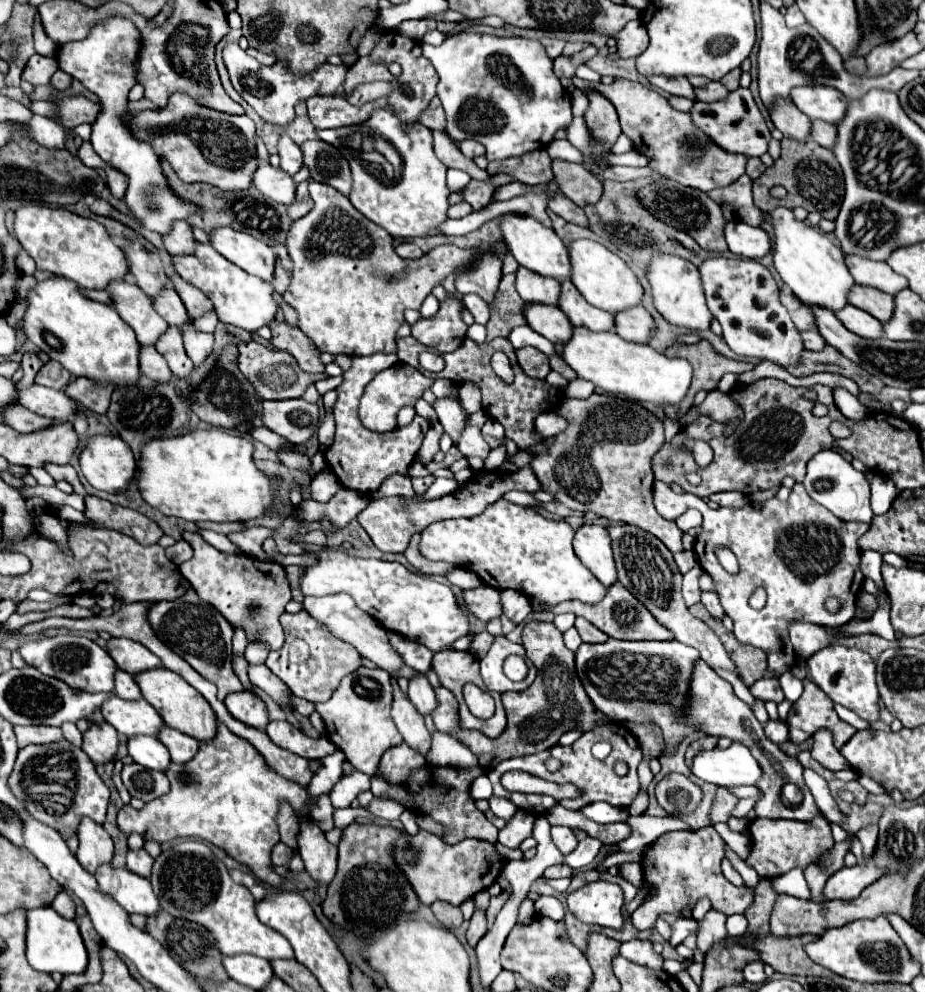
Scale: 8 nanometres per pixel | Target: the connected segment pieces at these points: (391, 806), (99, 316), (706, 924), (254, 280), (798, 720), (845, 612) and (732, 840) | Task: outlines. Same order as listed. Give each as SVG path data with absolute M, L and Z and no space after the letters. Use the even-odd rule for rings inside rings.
M373 798L367 810L383 819L399 819L399 815L403 813L403 807L399 803L389 799L378 798Z
M53 275L47 281L39 281L27 295L27 311L23 315L23 331L31 343L35 343L41 351L45 351L53 361L59 361L71 375L89 377L97 383L113 383L115 387L123 383L133 383L139 377L139 341L135 333L123 319L119 319L117 311L111 305L97 303L87 299L77 283L71 283L65 277Z
M709 911L701 921L699 921L699 931L697 931L697 947L699 951L707 951L715 939L725 939L727 929L725 929L725 915L719 911Z
M195 243L193 253L173 255L171 261L173 261L175 271L183 279L187 279L191 285L199 287L211 299L211 303L219 315L219 321L247 329L247 331L255 331L255 329L267 325L271 319L275 319L277 303L273 299L273 285L255 275L245 273L241 267L233 265L223 255L219 255L211 245Z
M807 679L803 683L805 683L805 691L793 703L787 715L789 741L803 743L817 729L829 729L833 733L835 747L841 749L855 735L857 729L837 717L833 709L833 701L815 683Z
M659 481L655 483L653 499L655 499L657 511L667 519L677 519L689 507L695 507L703 513L703 531L697 537L699 541L695 539L695 547L693 547L697 553L699 565L705 573L711 575L711 579L715 583L715 593L719 595L725 613L735 621L735 629L733 629L735 637L741 643L749 643L753 647L767 651L769 669L775 671L777 675L791 669L785 663L785 651L783 651L783 645L787 639L787 623L791 623L791 619L799 619L799 621L807 621L807 623L815 623L815 625L837 625L837 627L845 625L853 619L855 601L857 601L857 595L861 593L861 585L863 585L863 573L859 569L861 551L857 547L857 539L869 529L869 525L859 523L859 521L843 521L843 519L837 519L835 515L827 513L825 507L821 507L807 495L807 491L801 483L795 483L787 501L779 501L777 497L773 497L763 503L747 503L739 509L733 509L733 507L711 509L701 497L689 495L689 493L679 495L671 487L667 487L665 483L659 483ZM717 547L727 547L735 553L735 557L739 559L739 567L741 567L739 575L729 575L721 567L721 563L715 555ZM755 587L765 587L765 591L767 591L767 603L761 611L751 609L747 603L747 599ZM827 597L837 597L841 601L843 607L839 613L829 613L825 609L823 603Z
M719 823L719 825L717 825L717 833L723 837L723 841L725 841L743 861L747 859L747 855L749 855L749 851L751 851L751 845L749 845L749 841L747 841L747 837L745 837L743 833L731 833L725 823Z

